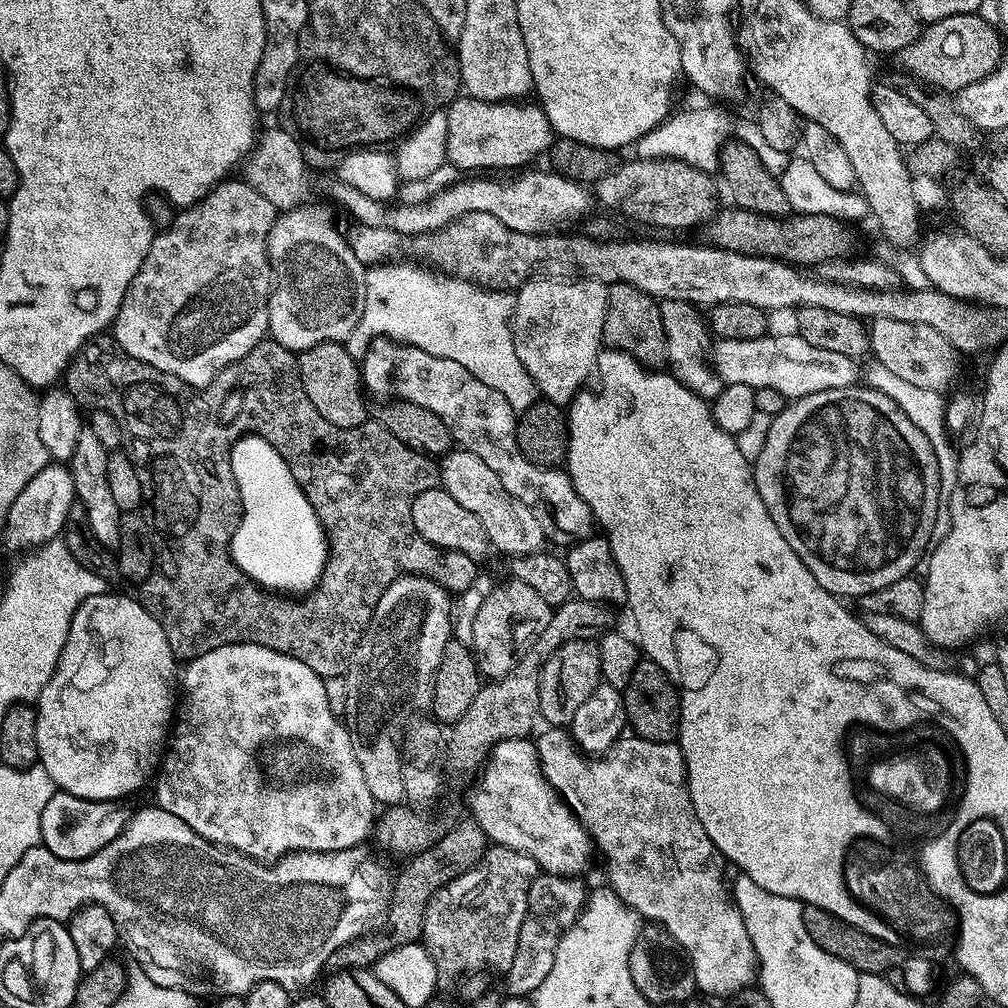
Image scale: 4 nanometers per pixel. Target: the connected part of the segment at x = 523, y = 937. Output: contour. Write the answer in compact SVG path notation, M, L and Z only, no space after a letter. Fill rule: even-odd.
M538 874L528 891L528 909L522 922L522 930L518 934L518 950L514 950L514 962L510 962L510 970L506 973L508 980L508 996L531 997L546 982L546 974L550 974L554 966L554 954L558 950L558 942L564 937L564 931L584 910L588 901L589 889L584 889L583 879L575 876L552 876Z

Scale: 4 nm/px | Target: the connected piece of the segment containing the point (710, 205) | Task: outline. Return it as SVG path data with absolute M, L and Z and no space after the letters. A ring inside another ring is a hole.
M657 156L654 160L631 158L625 164L617 163L594 186L594 196L612 212L621 212L640 224L653 224L656 228L696 228L707 225L718 212L716 206L716 184L707 172L698 170L681 160L668 160Z

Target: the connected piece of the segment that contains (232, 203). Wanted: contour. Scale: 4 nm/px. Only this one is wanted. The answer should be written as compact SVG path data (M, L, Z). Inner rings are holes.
M236 179L226 180L197 204L177 211L176 221L165 232L157 231L114 321L119 351L174 374L191 388L204 388L223 368L241 360L269 335L272 263L268 261L268 235L275 229L278 209L251 183Z

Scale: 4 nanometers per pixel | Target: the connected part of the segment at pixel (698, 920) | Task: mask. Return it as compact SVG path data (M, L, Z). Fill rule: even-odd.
M548 726L543 730L545 732L534 740L540 769L588 832L591 843L600 847L604 864L608 867L607 887L637 917L655 922L675 943L677 940L684 947L682 952L690 961L690 974L696 979L701 993L731 998L747 989L758 976L754 948L740 912L730 899L729 885L723 884L725 861L694 814L679 743L650 742L635 734L624 734L599 758L586 759L574 751L569 733L563 727Z

